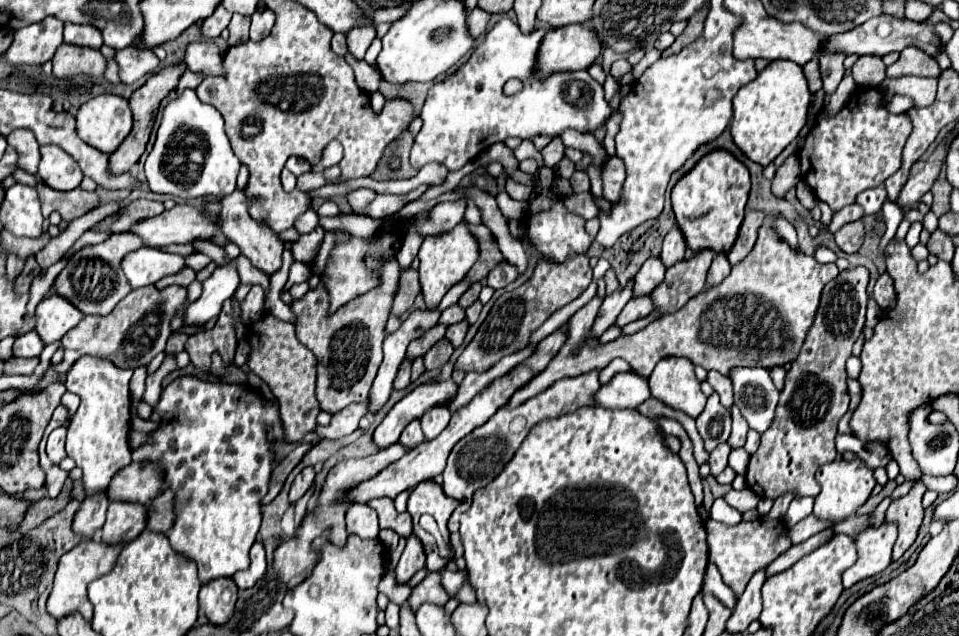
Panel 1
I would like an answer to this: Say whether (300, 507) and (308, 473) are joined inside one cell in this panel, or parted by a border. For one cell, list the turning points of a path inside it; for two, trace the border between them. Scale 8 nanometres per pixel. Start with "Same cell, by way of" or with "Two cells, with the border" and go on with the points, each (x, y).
Two cells, with the border (295, 504), (307, 493), (307, 491), (309, 491), (314, 481)

